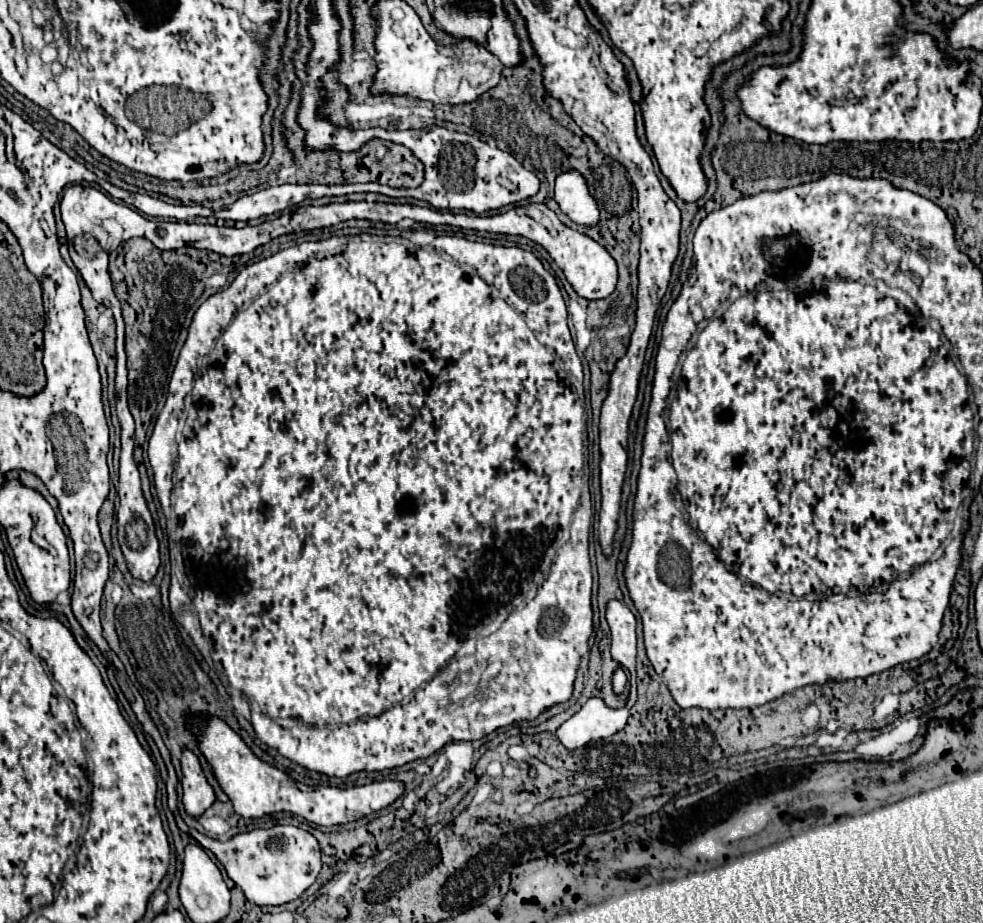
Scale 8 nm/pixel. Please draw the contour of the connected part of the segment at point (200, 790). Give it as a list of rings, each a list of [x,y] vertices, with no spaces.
[[[182,756],[180,764],[182,764],[182,774],[184,774],[182,776],[184,810],[190,816],[200,818],[208,810],[208,806],[214,804],[214,800],[216,800],[214,790],[202,770],[198,756]]]

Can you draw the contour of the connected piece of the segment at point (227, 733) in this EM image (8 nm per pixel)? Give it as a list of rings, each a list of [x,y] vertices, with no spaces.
[[[214,718],[214,722],[206,726],[206,738],[202,738],[200,752],[212,764],[216,780],[220,782],[222,790],[232,800],[234,810],[242,818],[260,818],[264,814],[274,814],[274,812],[292,812],[296,816],[306,818],[308,822],[314,822],[320,826],[334,826],[334,824],[346,824],[346,822],[364,818],[372,812],[378,812],[390,806],[404,792],[404,784],[394,780],[372,782],[372,784],[354,786],[354,788],[332,788],[332,786],[312,788],[302,782],[296,782],[288,774],[278,770],[276,766],[260,760],[246,746],[246,742],[220,718]]]

